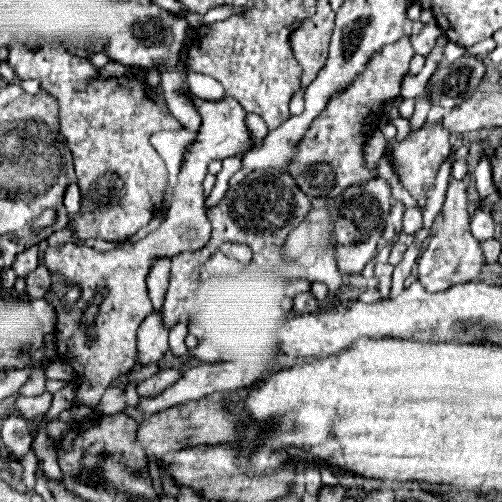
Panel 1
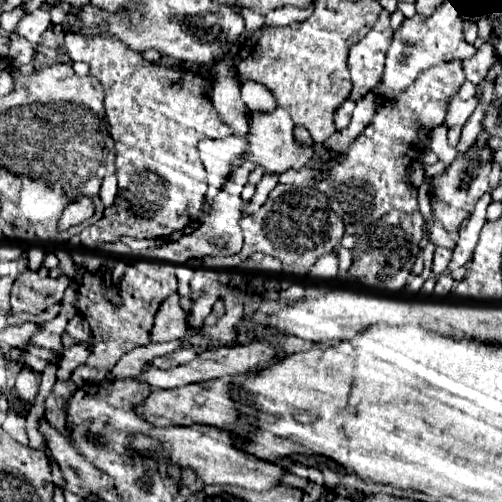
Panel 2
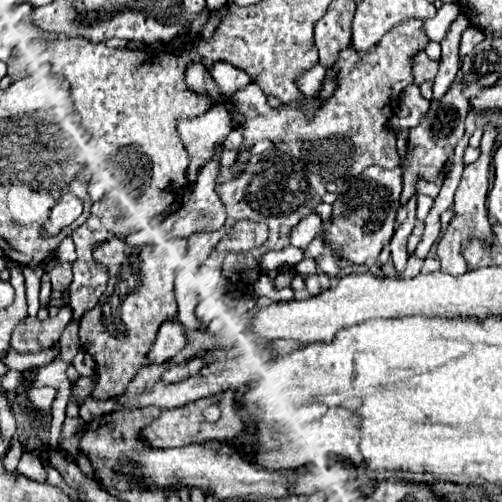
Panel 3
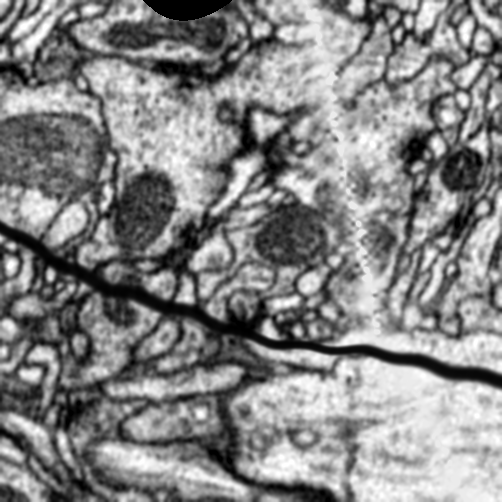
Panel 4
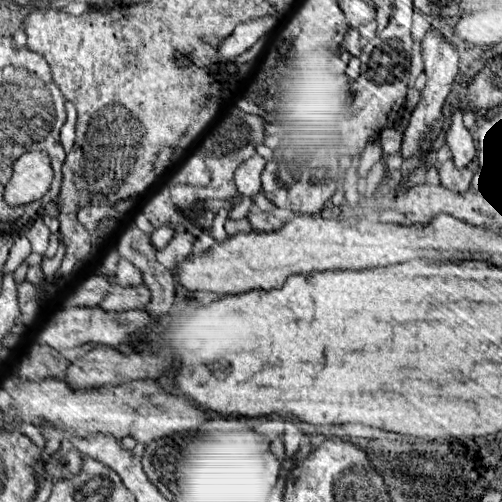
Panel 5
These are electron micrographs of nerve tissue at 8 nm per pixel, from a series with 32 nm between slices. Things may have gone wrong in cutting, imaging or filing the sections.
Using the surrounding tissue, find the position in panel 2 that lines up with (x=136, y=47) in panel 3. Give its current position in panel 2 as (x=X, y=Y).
(x=171, y=62)

